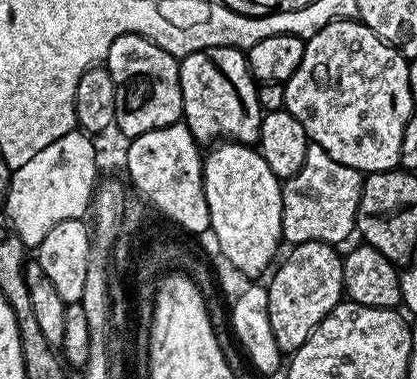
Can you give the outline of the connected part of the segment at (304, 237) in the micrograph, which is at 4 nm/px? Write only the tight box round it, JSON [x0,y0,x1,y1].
[282,144,364,247]

